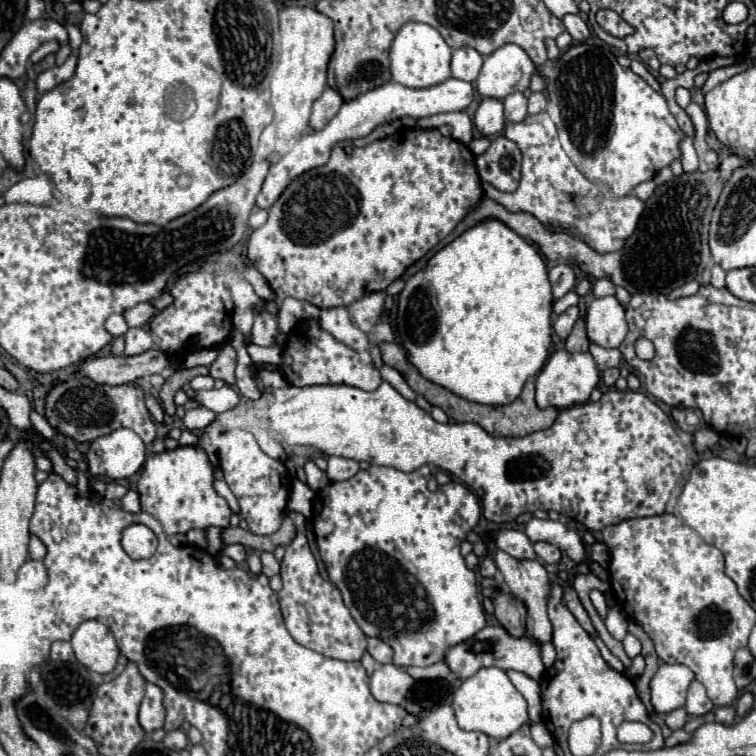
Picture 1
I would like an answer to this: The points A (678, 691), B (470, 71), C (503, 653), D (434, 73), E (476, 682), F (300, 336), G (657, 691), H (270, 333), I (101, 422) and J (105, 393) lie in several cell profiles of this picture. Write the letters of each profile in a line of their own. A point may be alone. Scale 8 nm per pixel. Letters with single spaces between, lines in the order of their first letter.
A G
B
C
D
E
F
H
I J

